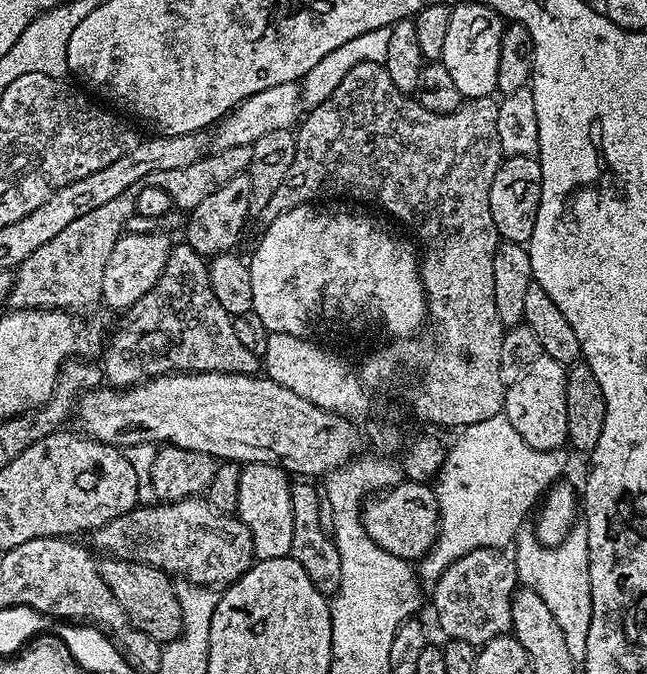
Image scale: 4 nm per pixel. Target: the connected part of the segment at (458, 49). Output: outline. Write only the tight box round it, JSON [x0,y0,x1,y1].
[440,2,506,100]

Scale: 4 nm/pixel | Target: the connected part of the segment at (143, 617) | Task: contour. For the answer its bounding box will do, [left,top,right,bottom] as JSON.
[102,558,181,641]

